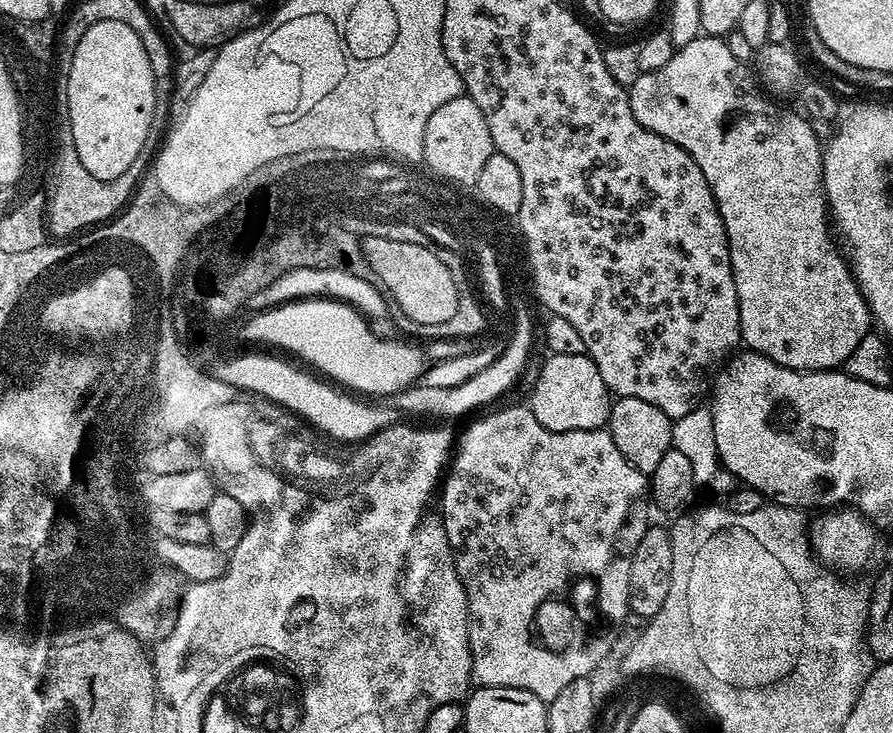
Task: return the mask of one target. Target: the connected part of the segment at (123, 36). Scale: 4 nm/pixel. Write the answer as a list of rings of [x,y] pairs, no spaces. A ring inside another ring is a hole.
[[[111,20],[94,22],[94,26],[90,26],[90,30],[86,30],[86,34],[82,34],[82,38],[75,41],[66,83],[68,83],[66,97],[69,117],[72,124],[76,124],[76,144],[80,144],[80,156],[84,156],[84,164],[88,164],[88,168],[92,168],[92,172],[96,172],[96,176],[116,176],[116,172],[124,172],[124,168],[128,168],[128,160],[132,160],[132,156],[136,156],[136,148],[140,148],[140,140],[144,140],[144,132],[148,132],[148,116],[152,116],[154,111],[154,94],[158,87],[154,73],[150,68],[150,61],[143,49],[142,42],[139,41],[138,34],[134,30],[130,30],[126,26],[126,22],[112,22]]]

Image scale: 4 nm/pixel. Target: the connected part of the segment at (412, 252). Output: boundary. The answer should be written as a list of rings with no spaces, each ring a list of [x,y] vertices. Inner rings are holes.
[[[368,240],[365,251],[385,281],[380,286],[394,303],[400,307],[400,312],[408,320],[413,320],[416,326],[437,325],[442,322],[453,322],[461,311],[461,291],[456,288],[454,278],[446,265],[438,260],[437,255],[432,254],[426,246],[397,244],[388,240]]]

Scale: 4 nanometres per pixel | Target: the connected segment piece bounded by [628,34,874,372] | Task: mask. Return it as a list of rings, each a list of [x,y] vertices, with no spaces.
[[[702,34],[694,42],[676,48],[670,62],[666,62],[666,66],[658,66],[658,70],[653,72],[641,72],[637,80],[628,88],[628,101],[634,110],[634,118],[638,118],[638,122],[642,126],[646,126],[646,130],[682,146],[682,150],[686,150],[686,154],[690,154],[690,158],[694,158],[694,162],[698,162],[702,174],[706,174],[706,182],[714,194],[724,229],[728,235],[730,262],[740,307],[740,335],[743,343],[751,351],[760,352],[766,358],[778,362],[784,368],[792,368],[795,372],[836,370],[846,364],[847,358],[853,354],[854,348],[870,332],[874,324],[872,312],[868,308],[863,294],[860,293],[860,287],[856,284],[856,278],[852,274],[845,253],[838,247],[837,241],[830,231],[830,213],[824,198],[824,157],[822,140],[819,140],[821,137],[816,130],[799,125],[794,118],[786,118],[782,113],[775,112],[770,105],[763,104],[762,98],[756,96],[756,89],[751,88],[748,84],[746,78],[748,67],[749,65],[745,61],[736,64],[734,54],[730,54],[727,39]]]

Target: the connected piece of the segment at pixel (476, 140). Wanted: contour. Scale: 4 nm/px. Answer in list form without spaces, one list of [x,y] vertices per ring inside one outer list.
[[[466,94],[446,102],[446,106],[438,106],[438,110],[430,114],[430,122],[426,122],[424,146],[430,167],[443,172],[446,177],[459,180],[470,180],[480,174],[482,166],[486,166],[486,158],[490,158],[494,151],[486,118],[482,118],[482,110],[478,110]]]

